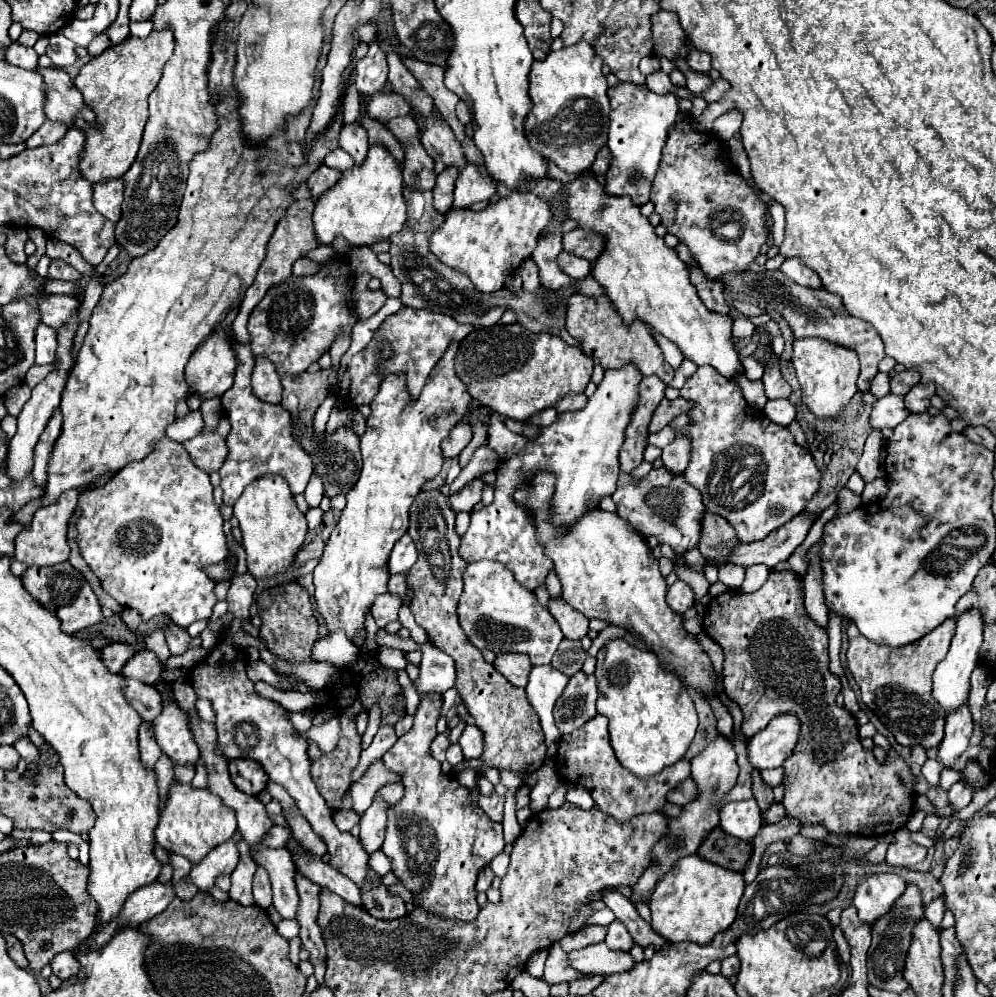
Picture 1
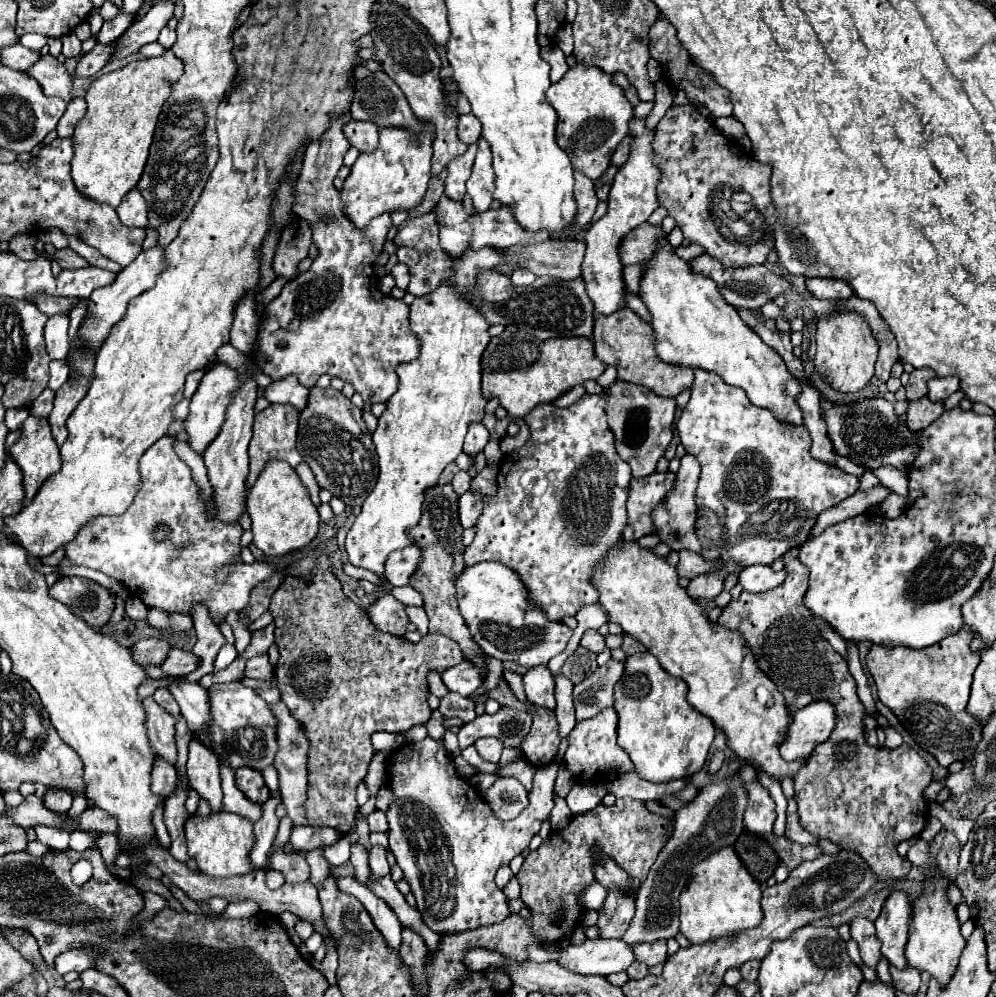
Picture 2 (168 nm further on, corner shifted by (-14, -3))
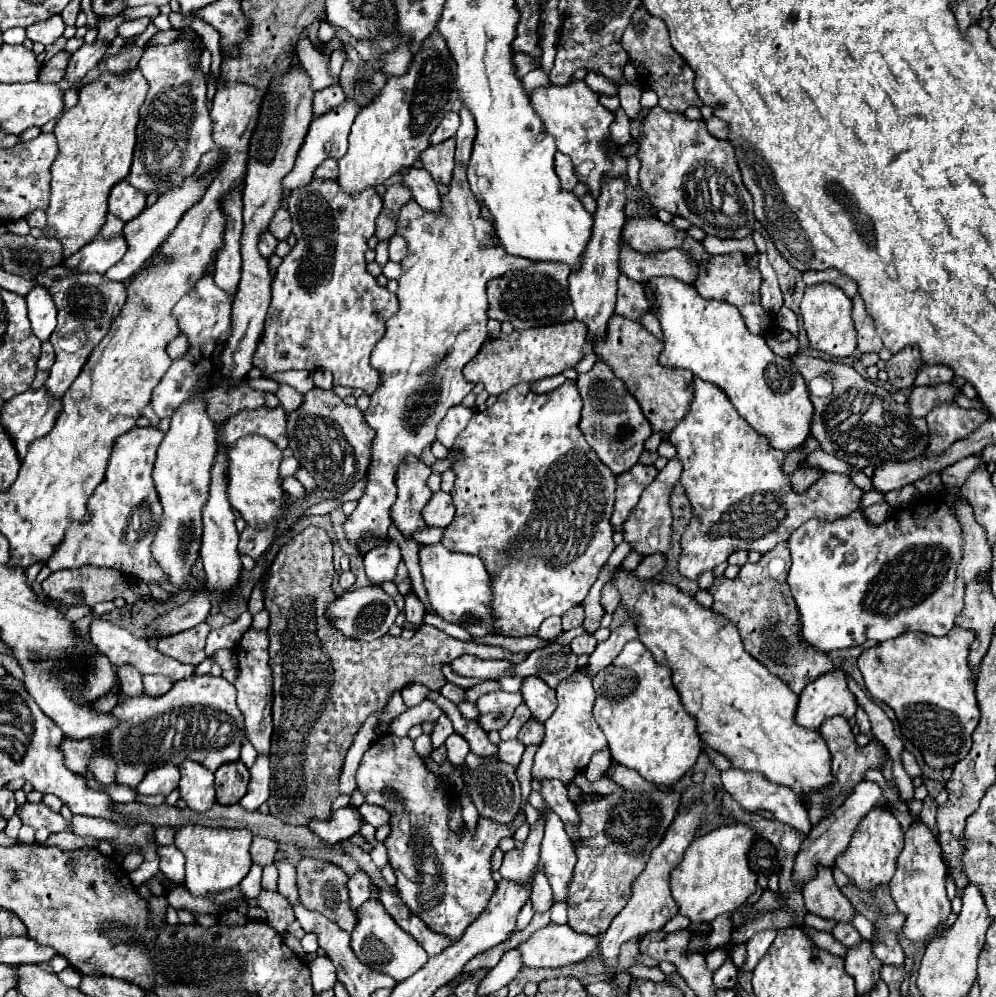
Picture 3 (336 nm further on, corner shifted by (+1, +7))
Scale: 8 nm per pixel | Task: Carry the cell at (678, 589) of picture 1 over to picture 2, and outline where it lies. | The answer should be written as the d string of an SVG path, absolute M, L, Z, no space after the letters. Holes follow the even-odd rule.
M694 371L694 375L692 395L682 411L682 417L678 419L678 431L686 453L694 455L702 467L702 477L696 489L696 505L708 507L722 517L724 537L720 547L722 569L694 577L688 585L688 593L696 601L710 601L724 589L724 581L730 573L742 571L744 567L756 563L772 565L772 561L780 559L786 551L800 547L810 537L818 515L854 495L860 489L860 479L840 471L838 467L812 459L808 453L810 435L804 425L792 427L788 423L780 423L770 411L752 407L744 391L728 387L716 373Z

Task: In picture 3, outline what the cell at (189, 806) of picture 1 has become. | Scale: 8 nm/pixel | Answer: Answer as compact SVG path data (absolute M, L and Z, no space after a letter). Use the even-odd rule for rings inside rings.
M185 825L175 833L175 845L185 855L185 887L195 897L205 897L209 891L231 889L249 873L249 845L253 835L247 829L217 829L201 825Z

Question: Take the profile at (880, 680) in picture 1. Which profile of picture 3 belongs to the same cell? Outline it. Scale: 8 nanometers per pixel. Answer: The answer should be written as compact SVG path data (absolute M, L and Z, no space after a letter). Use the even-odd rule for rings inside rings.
M955 625L945 637L929 637L925 633L903 633L901 637L889 639L875 647L863 649L857 665L863 673L865 687L873 699L889 705L899 721L903 735L917 745L923 753L927 765L935 769L951 767L963 759L971 749L971 733L979 723L979 707L975 699L975 683L971 681L971 671L967 667L967 653L975 633Z

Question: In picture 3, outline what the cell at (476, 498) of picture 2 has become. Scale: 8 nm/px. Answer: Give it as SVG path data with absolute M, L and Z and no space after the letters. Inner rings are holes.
M437 491L433 493L429 505L423 509L423 519L429 527L447 527L453 521L455 505L449 493Z

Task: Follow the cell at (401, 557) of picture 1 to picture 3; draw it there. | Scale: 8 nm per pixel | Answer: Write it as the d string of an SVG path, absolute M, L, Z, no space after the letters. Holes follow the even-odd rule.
M387 539L383 545L373 547L365 555L365 571L373 585L381 585L383 581L391 581L395 577L397 565L401 561L401 549L397 541Z

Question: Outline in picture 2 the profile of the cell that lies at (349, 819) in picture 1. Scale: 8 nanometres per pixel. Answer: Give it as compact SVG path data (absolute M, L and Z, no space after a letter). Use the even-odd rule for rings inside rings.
M374 811L372 815L368 815L368 825L370 825L370 831L382 831L382 833L386 833L388 831L386 813L384 811Z

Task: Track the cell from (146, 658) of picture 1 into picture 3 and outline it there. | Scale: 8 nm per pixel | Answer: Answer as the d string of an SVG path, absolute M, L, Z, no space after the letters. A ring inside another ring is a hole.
M201 623L193 629L181 631L171 637L161 637L157 641L157 649L181 663L193 663L199 665L207 655L205 655L205 639L211 631L211 625Z

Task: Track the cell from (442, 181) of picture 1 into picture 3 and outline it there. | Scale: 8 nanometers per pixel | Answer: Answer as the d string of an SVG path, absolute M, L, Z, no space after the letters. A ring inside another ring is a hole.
M447 139L439 145L431 145L429 149L425 149L425 153L421 155L423 167L431 173L431 177L437 183L447 185L451 181L455 163L453 163L453 153L455 153L455 139Z

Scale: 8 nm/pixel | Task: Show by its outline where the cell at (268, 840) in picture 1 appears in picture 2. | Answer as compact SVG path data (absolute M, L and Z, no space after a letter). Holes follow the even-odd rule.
M294 827L290 843L298 851L312 851L316 847L328 847L340 841L340 831L332 827Z

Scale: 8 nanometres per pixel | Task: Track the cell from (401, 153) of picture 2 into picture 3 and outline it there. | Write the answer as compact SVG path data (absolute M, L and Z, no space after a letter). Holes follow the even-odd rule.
M441 35L427 37L415 53L413 65L401 77L389 77L381 93L359 111L349 135L349 149L339 159L337 183L341 191L357 195L367 187L383 185L395 173L409 169L429 147L429 137L443 115L457 101L455 63Z

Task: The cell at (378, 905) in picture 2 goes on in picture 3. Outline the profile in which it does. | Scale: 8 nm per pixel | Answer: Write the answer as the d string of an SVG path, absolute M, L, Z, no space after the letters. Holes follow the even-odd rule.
M377 899L365 901L365 905L361 905L361 909L357 909L357 917L359 917L359 923L357 923L355 931L351 933L351 947L357 955L357 959L361 963L369 965L371 969L387 973L395 981L403 981L403 979L411 977L417 969L421 969L425 965L425 961L429 959L427 953L421 949L421 945L417 941L413 941L413 937L409 937L409 933L401 931L399 925L389 917L389 913L385 913L385 907L381 905L381 901L377 901Z

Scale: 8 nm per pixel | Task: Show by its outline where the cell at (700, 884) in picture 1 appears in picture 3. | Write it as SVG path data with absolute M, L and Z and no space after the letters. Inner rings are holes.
M725 825L697 837L685 851L683 861L671 873L671 893L677 901L679 915L691 923L711 923L723 913L739 909L755 893L757 877L747 865L747 853L753 845L755 831L745 825Z

